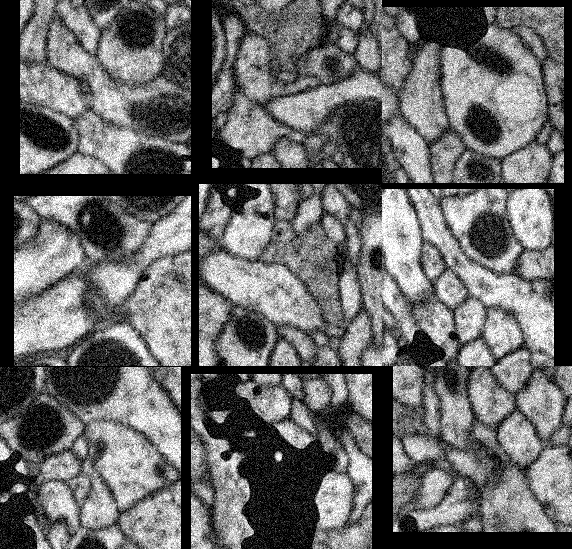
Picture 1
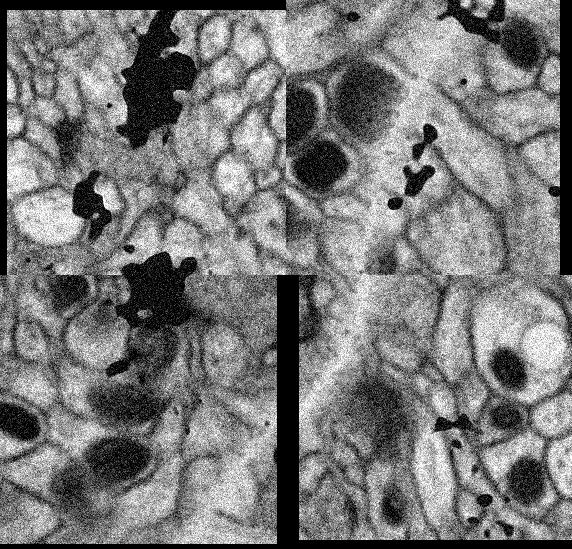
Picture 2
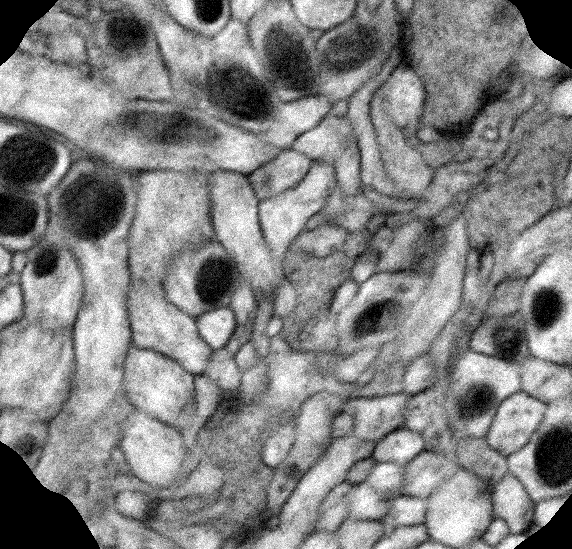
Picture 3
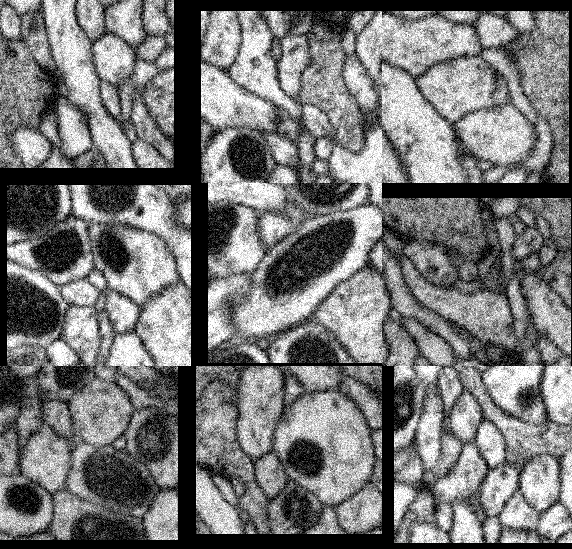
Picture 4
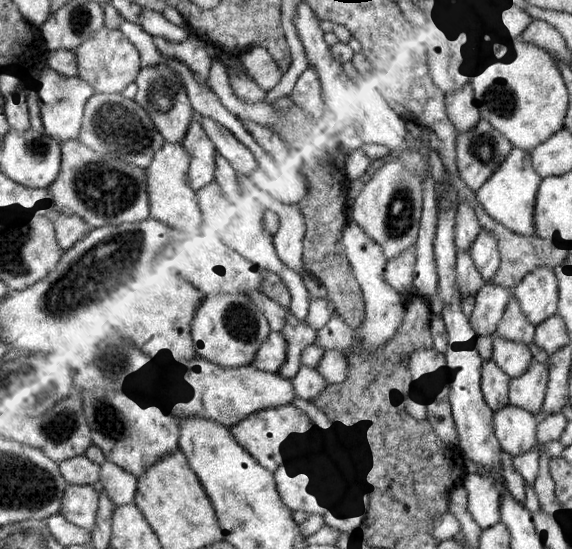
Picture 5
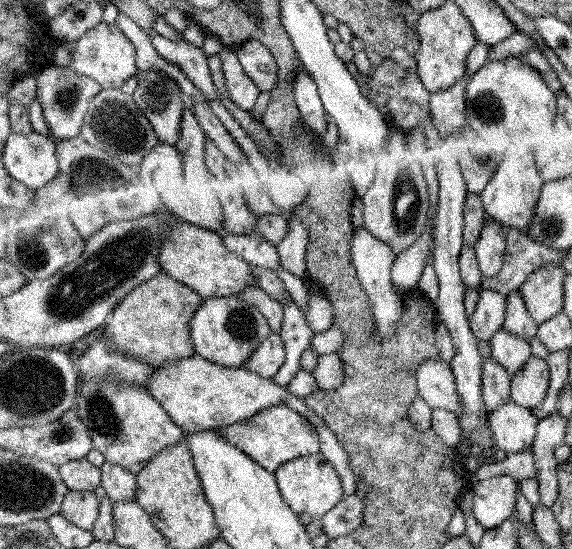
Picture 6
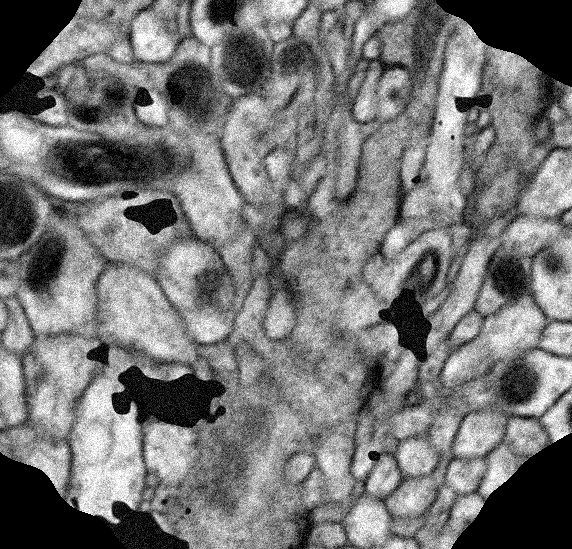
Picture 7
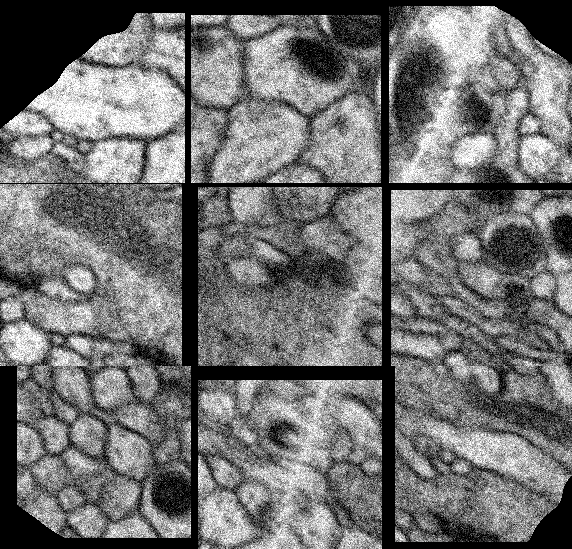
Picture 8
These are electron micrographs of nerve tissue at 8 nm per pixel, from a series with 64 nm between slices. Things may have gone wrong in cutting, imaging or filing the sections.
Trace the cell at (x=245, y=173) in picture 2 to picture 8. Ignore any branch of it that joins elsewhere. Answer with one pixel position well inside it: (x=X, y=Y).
(x=24, y=343)

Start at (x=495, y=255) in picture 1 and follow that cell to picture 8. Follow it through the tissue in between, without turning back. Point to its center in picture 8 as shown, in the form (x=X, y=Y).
(x=222, y=520)

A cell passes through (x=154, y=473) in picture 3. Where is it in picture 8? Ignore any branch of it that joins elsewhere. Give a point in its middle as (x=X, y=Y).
(x=118, y=162)

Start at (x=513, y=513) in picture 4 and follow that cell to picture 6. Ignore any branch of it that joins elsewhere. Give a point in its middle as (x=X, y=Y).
(x=518, y=322)

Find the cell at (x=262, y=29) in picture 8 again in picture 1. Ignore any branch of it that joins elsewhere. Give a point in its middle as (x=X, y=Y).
(x=99, y=512)

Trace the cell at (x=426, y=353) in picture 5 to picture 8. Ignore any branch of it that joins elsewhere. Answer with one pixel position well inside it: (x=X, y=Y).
(x=66, y=318)

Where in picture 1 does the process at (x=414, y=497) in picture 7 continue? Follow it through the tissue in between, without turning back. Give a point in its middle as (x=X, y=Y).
(x=541, y=402)

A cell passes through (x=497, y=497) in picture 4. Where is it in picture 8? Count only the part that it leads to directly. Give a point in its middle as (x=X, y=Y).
(x=143, y=374)

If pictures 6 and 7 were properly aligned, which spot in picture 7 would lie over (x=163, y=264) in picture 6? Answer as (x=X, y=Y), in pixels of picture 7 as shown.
(x=184, y=190)

